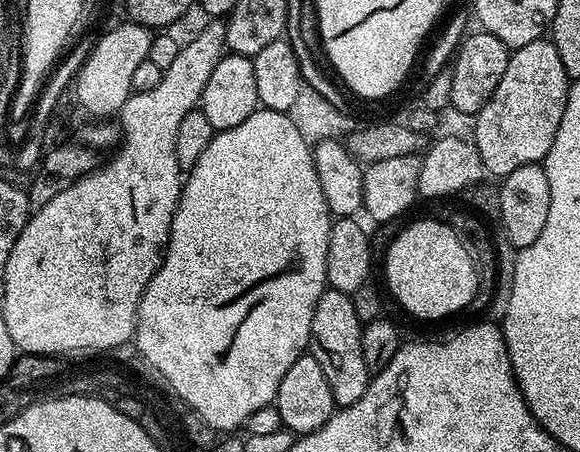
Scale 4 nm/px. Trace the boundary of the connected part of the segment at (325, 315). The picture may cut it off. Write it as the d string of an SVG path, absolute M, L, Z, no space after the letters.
M330 287L324 289L313 311L309 352L313 359L317 359L317 363L321 363L321 371L325 371L325 380L329 383L329 391L333 391L336 406L357 403L357 399L365 395L372 379L372 374L367 372L365 355L361 355L362 334L363 325L357 319L357 311L353 311L351 294Z

